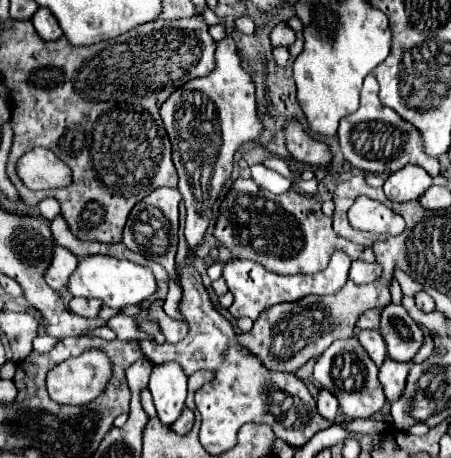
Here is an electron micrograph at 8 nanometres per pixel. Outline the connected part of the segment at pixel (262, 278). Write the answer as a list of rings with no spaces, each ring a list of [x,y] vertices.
[[[334,252],[334,256],[330,258],[328,268],[324,272],[294,274],[294,276],[282,276],[282,274],[268,272],[264,266],[260,266],[254,260],[230,260],[230,262],[224,264],[222,273],[226,284],[228,284],[228,290],[234,296],[234,302],[228,308],[228,312],[234,318],[248,316],[252,320],[258,320],[262,310],[266,310],[266,308],[270,308],[274,304],[300,300],[300,298],[304,298],[308,294],[332,294],[332,292],[338,292],[348,280],[348,268],[350,268],[350,258],[344,252]]]

